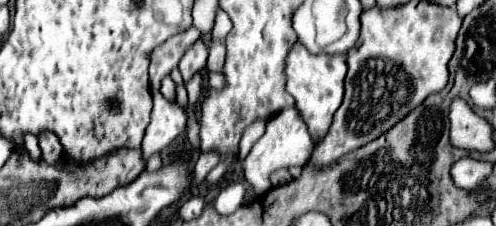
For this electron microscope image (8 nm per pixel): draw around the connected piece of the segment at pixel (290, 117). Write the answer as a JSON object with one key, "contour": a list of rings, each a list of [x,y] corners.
{"contour":[[[283,109],[269,119],[264,135],[254,144],[247,157],[242,161],[242,169],[246,175],[246,181],[252,183],[254,195],[260,197],[270,189],[268,175],[282,167],[302,167],[308,163],[308,157],[312,155],[314,143],[310,139],[310,133],[306,129],[306,123],[300,119],[296,109]]]}

